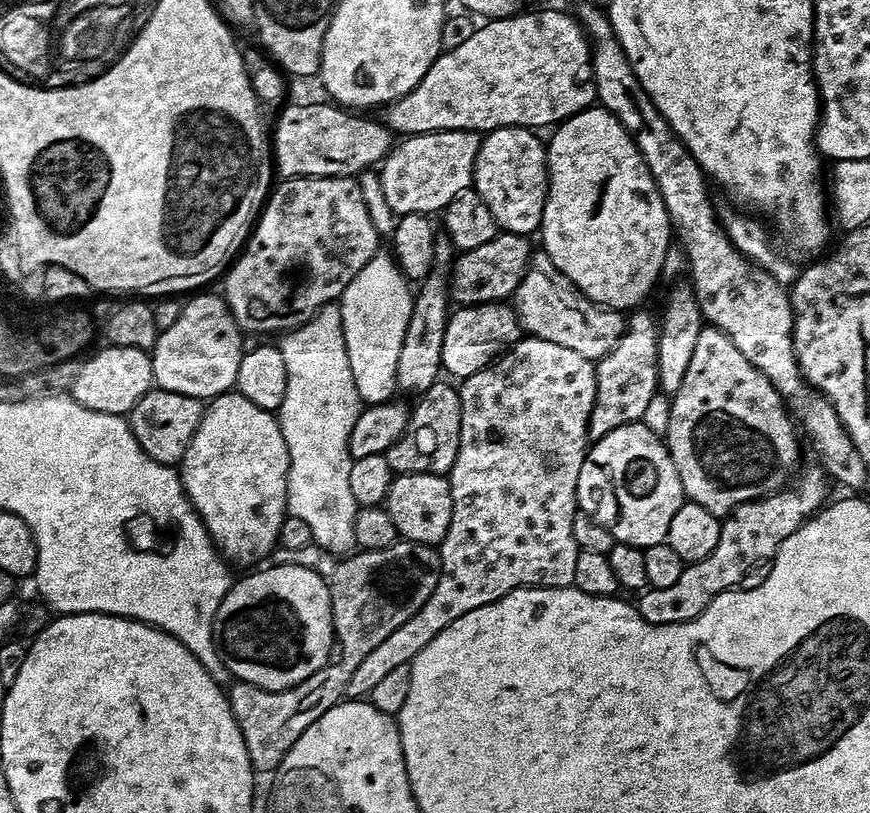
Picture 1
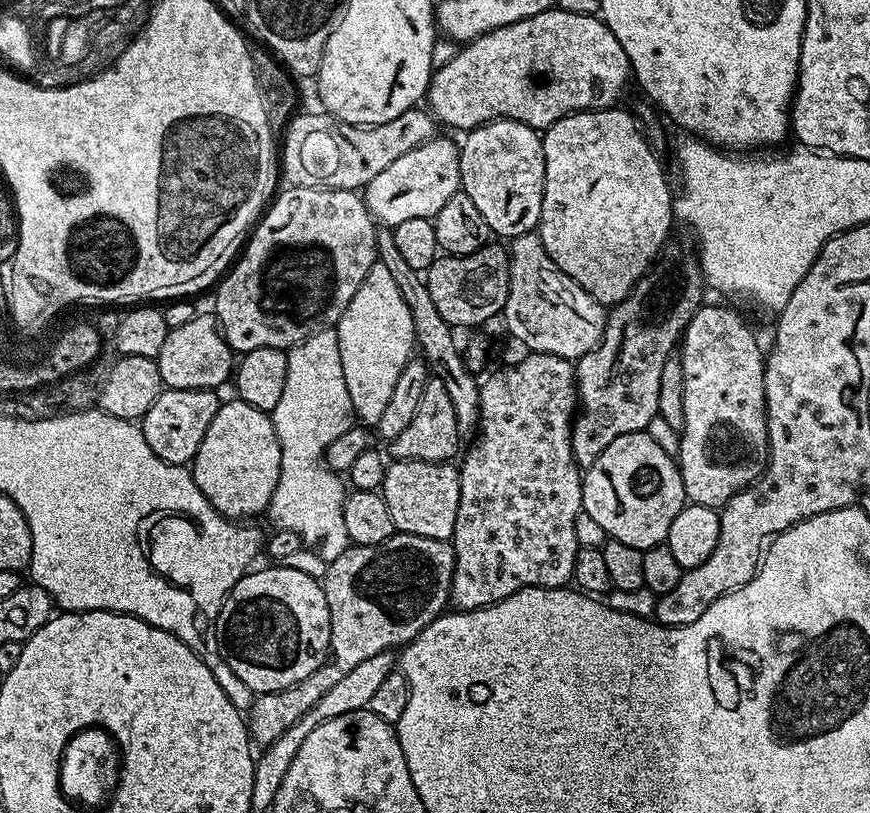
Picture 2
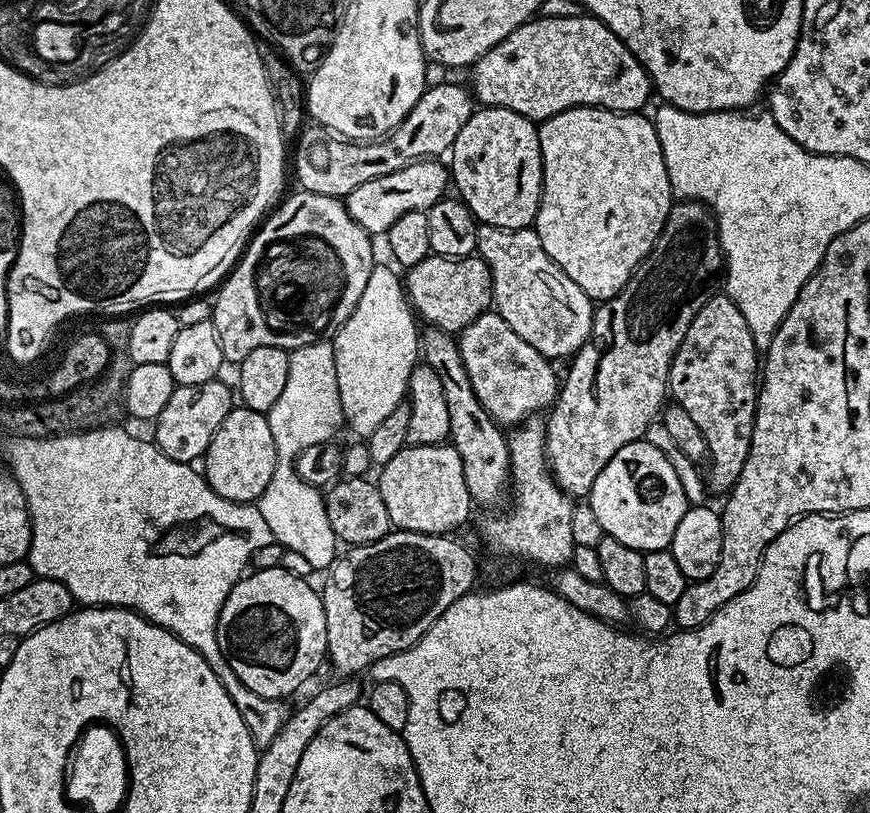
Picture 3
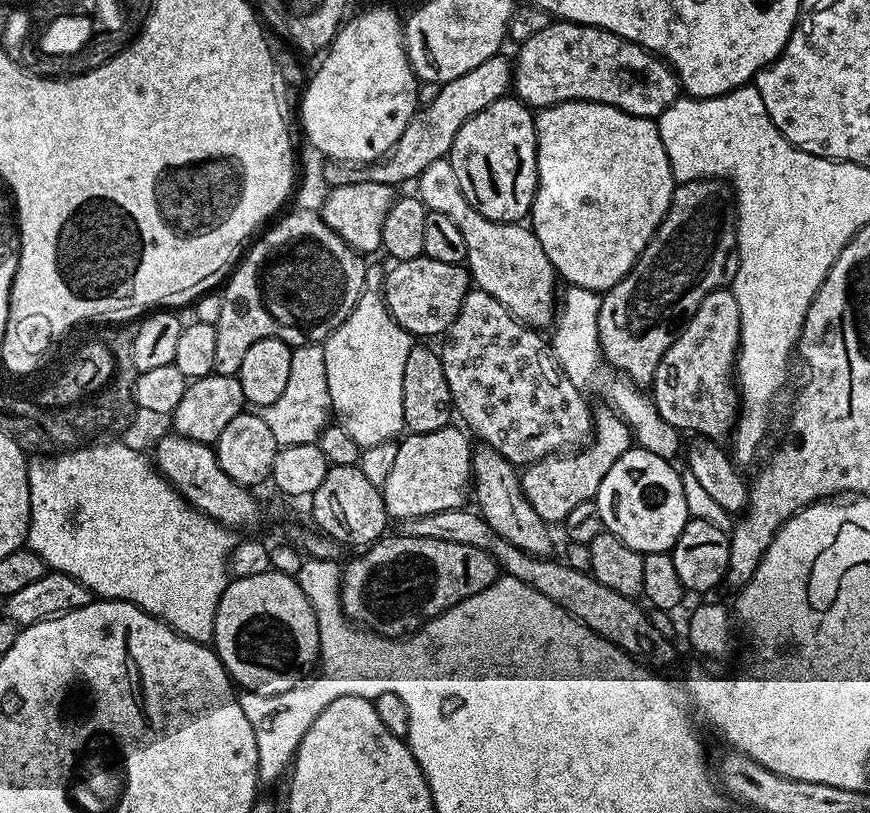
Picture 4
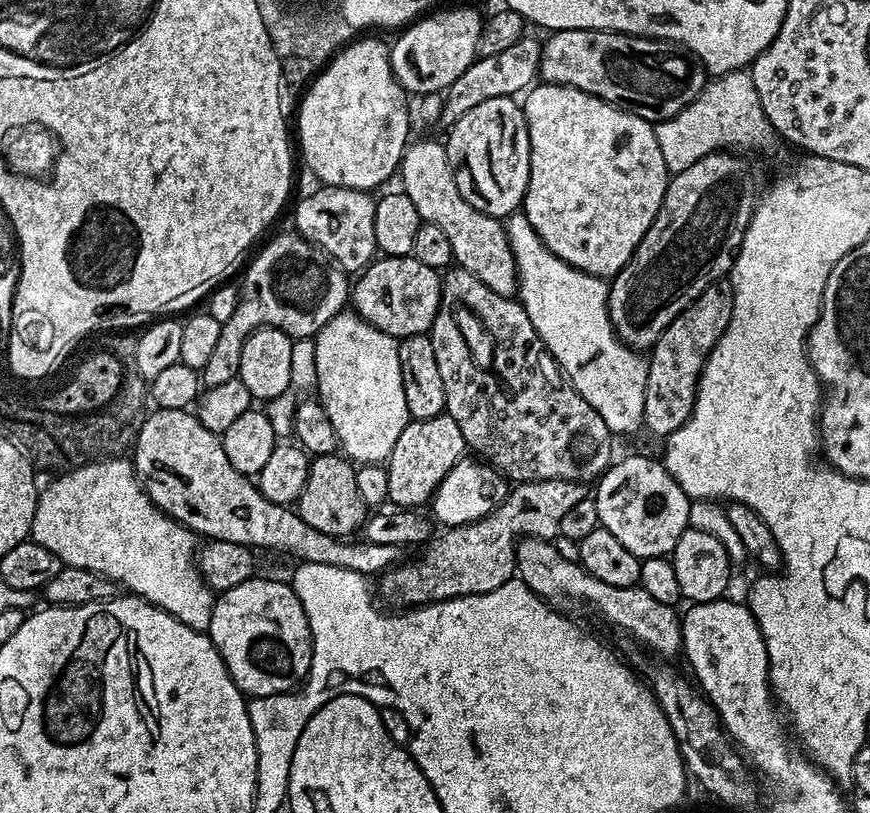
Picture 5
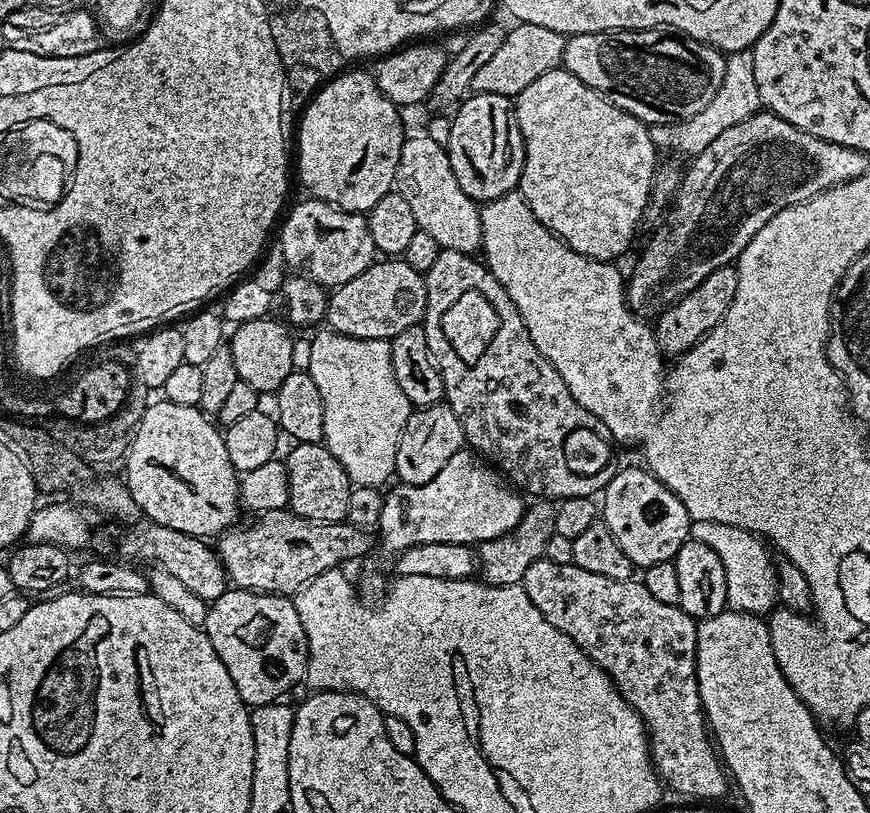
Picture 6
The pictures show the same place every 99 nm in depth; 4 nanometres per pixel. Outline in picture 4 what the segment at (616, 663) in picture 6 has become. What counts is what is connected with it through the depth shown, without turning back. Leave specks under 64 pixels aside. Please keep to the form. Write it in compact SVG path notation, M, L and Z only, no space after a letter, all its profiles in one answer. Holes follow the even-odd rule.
M480 446L472 454L472 478L470 492L476 496L475 511L485 520L492 529L510 546L516 546L518 550L526 550L531 556L551 557L552 532L549 525L540 517L538 512L530 506L524 491L520 485L520 472L517 465L511 464L498 450L487 446Z

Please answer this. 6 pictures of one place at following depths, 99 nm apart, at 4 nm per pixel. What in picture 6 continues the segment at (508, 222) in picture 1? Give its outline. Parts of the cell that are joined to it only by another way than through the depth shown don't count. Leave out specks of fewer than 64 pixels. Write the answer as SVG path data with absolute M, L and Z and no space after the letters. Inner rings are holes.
M478 92L469 95L467 99L463 101L455 109L456 117L451 117L450 123L448 125L448 143L446 145L448 150L448 157L450 158L450 166L452 167L452 173L454 178L458 178L458 186L462 186L462 190L466 190L466 194L474 201L477 202L487 202L489 200L497 200L502 198L508 192L517 191L520 175L524 169L524 139L520 133L520 127L516 121L516 110L513 101L509 97L503 96L502 94L486 94L485 92Z

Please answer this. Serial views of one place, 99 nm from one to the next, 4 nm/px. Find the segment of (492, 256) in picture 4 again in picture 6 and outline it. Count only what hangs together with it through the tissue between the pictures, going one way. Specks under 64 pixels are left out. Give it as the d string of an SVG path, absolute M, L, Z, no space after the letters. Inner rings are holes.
M427 134L409 135L398 158L394 188L402 194L402 198L406 198L417 229L430 234L441 249L449 248L469 254L481 251L480 208L477 201L472 200L462 186L458 186L458 178L454 178L452 173L445 145L434 142L434 138Z

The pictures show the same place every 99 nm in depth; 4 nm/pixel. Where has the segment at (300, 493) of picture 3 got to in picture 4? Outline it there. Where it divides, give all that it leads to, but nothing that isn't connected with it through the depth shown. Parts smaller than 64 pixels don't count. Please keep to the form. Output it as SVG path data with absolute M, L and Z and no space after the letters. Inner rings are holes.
M303 344L300 348L292 349L286 390L282 390L278 402L262 409L262 415L277 445L315 444L319 441L320 432L328 427L332 416L330 386L326 386L326 354L321 345Z

